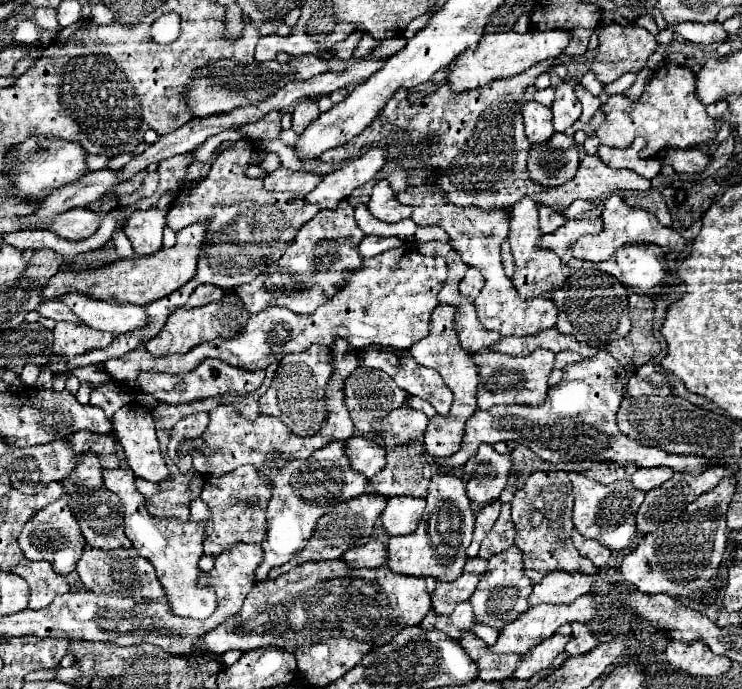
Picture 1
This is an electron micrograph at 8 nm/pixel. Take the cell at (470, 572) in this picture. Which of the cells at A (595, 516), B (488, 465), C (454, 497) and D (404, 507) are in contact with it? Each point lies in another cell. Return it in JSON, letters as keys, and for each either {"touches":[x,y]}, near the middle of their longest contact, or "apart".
{"A":"apart","B":"apart","C":{"touches":[457,577]},"D":"apart"}

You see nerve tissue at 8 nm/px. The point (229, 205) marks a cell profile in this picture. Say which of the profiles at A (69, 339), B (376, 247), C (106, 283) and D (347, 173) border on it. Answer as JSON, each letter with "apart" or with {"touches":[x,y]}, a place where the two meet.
{"A":{"touches":[91,351]},"B":"apart","C":{"touches":[196,261]},"D":{"touches":[311,204]}}

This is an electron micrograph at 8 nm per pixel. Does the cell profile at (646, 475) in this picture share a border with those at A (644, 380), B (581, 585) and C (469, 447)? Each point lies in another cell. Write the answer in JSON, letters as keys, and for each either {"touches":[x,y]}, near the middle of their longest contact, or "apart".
{"A":"apart","B":"apart","C":{"touches":[657,466]}}

